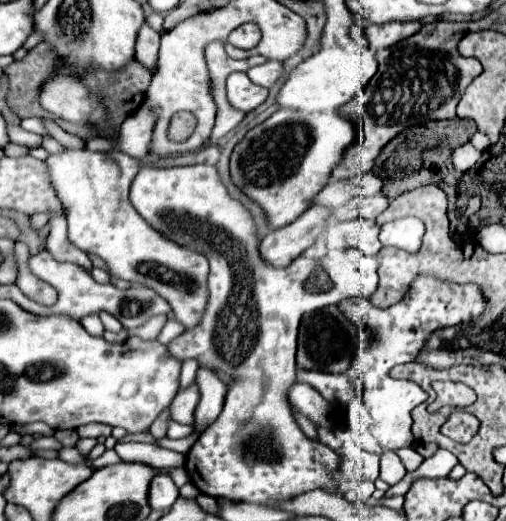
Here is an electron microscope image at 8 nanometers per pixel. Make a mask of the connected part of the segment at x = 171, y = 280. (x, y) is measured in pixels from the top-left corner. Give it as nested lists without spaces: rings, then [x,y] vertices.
[[[62,149],[60,153],[48,155],[48,159],[44,161],[48,179],[50,179],[52,187],[56,187],[58,199],[60,199],[62,207],[66,209],[68,239],[72,245],[76,245],[84,253],[100,257],[108,265],[108,271],[112,275],[116,275],[124,281],[130,281],[132,285],[144,285],[144,287],[154,289],[158,295],[162,295],[170,303],[176,319],[186,329],[192,329],[200,321],[200,317],[204,313],[206,299],[208,299],[208,289],[206,289],[208,259],[202,253],[190,251],[190,249],[176,245],[174,241],[162,237],[156,229],[152,229],[138,215],[138,211],[132,207],[132,203],[128,199],[128,191],[130,191],[132,179],[140,171],[140,161],[130,155],[120,155],[120,157],[126,157],[126,171],[124,171],[122,163],[118,163],[112,155],[92,153],[88,149]]]

